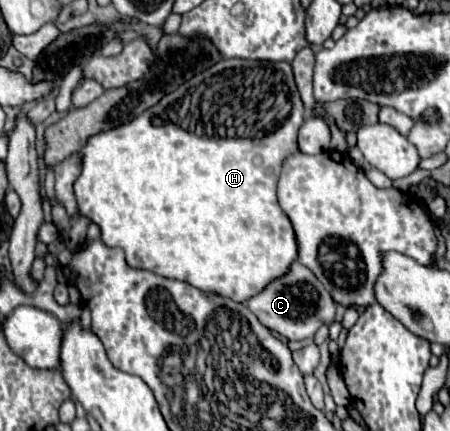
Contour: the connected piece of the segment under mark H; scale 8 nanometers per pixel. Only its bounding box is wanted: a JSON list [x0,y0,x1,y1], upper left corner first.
[74,60,304,302]

